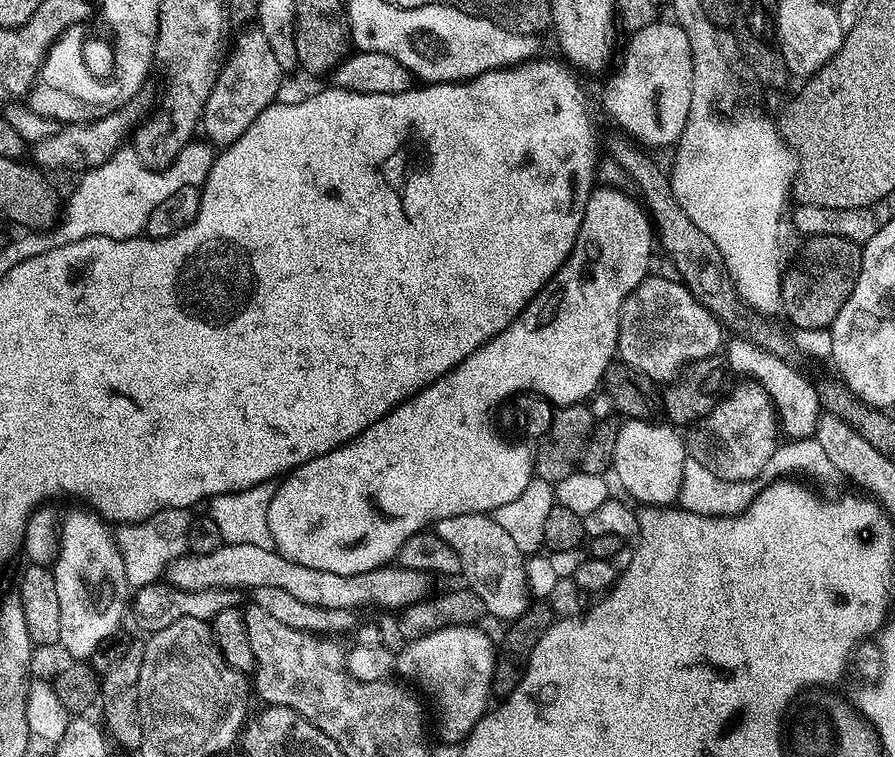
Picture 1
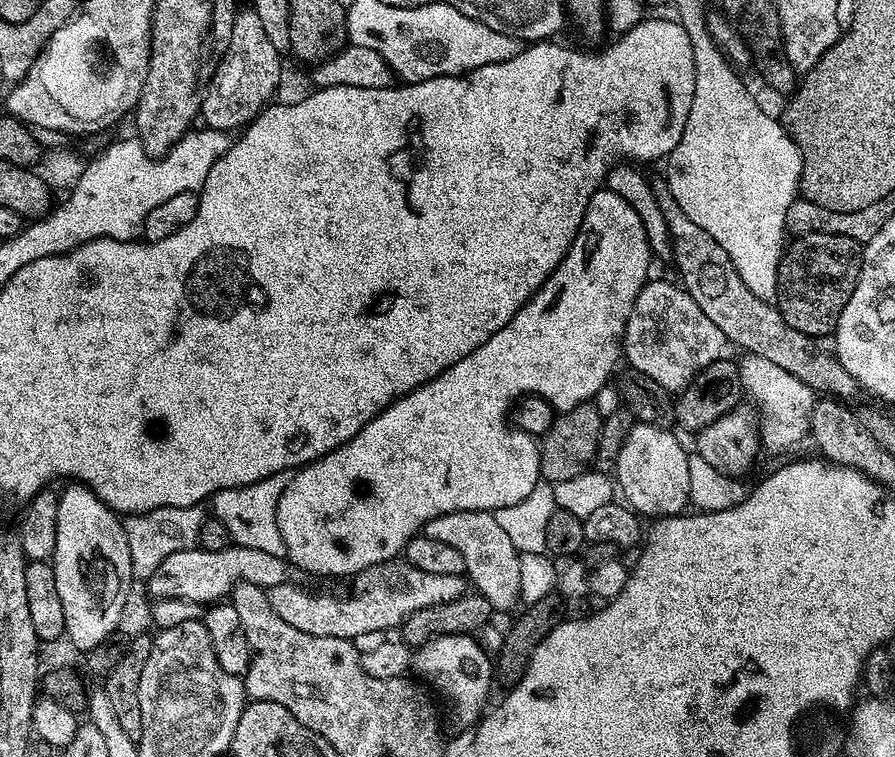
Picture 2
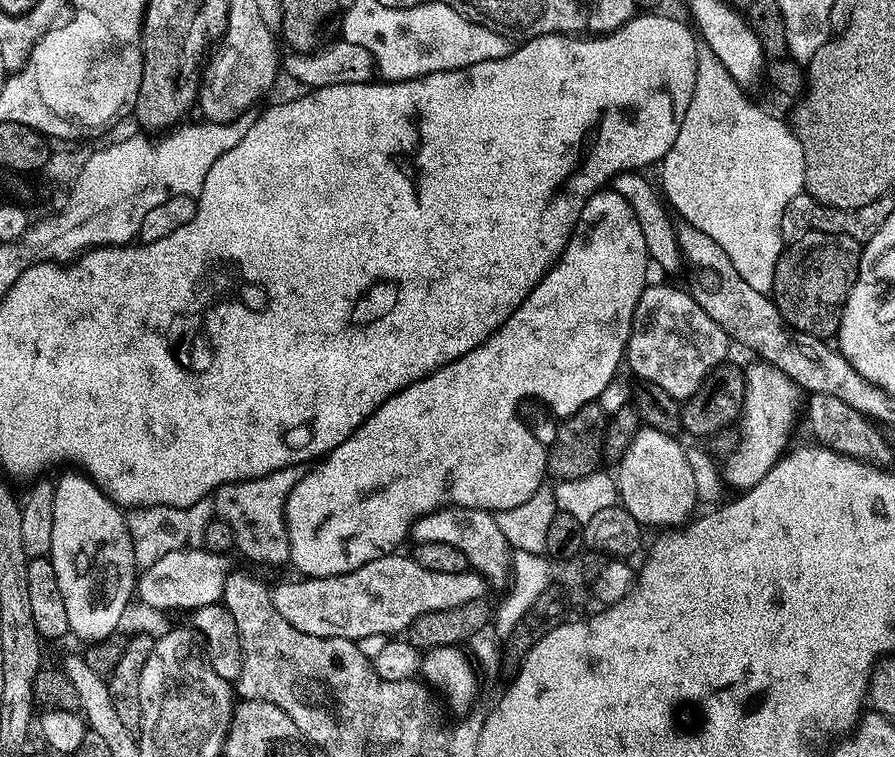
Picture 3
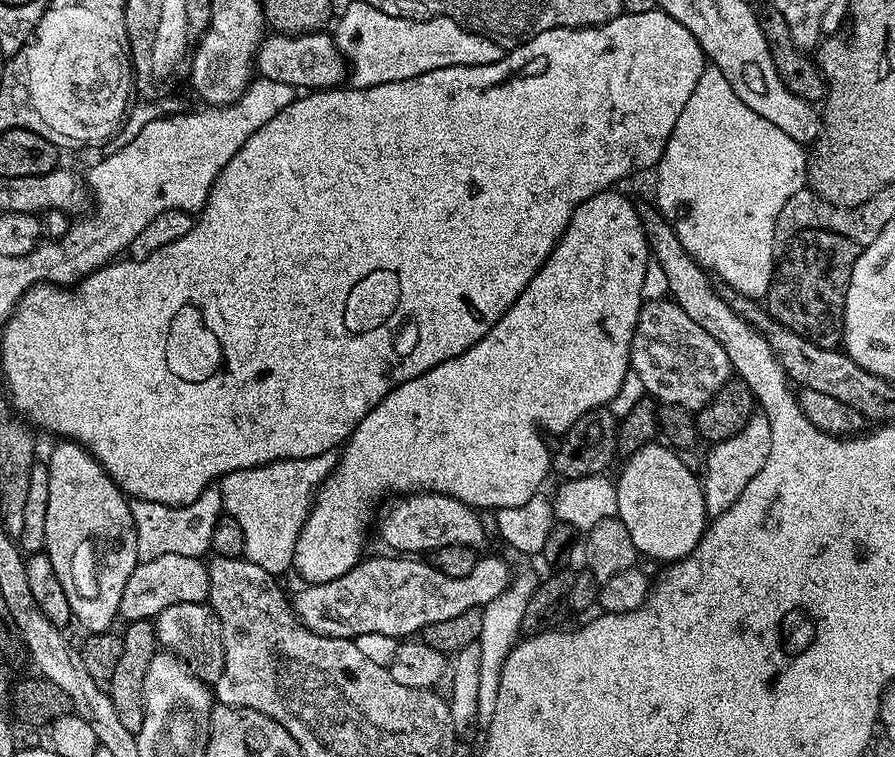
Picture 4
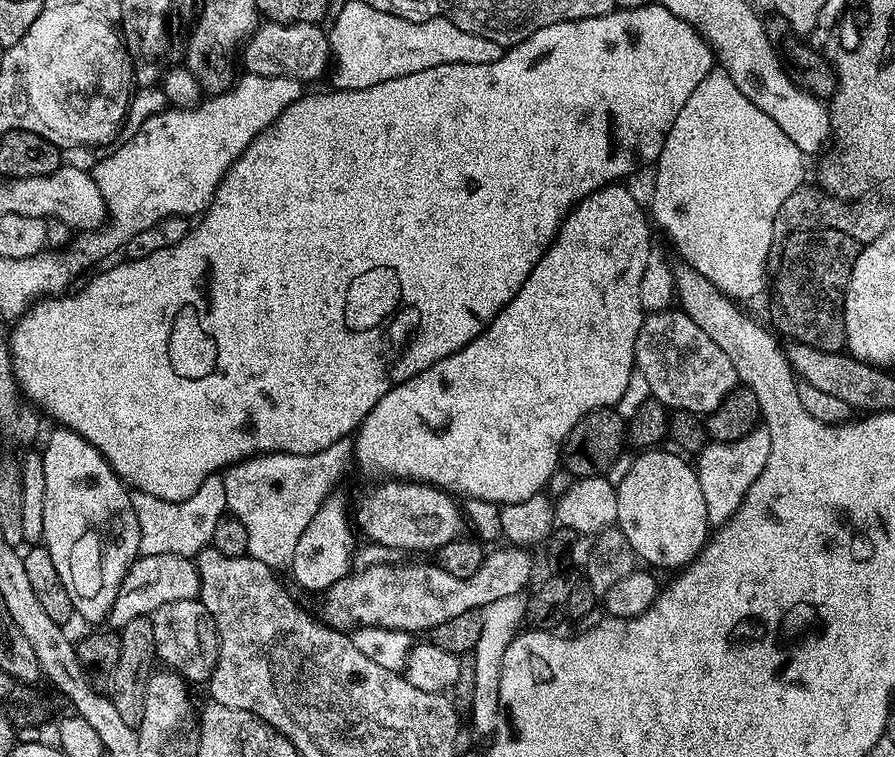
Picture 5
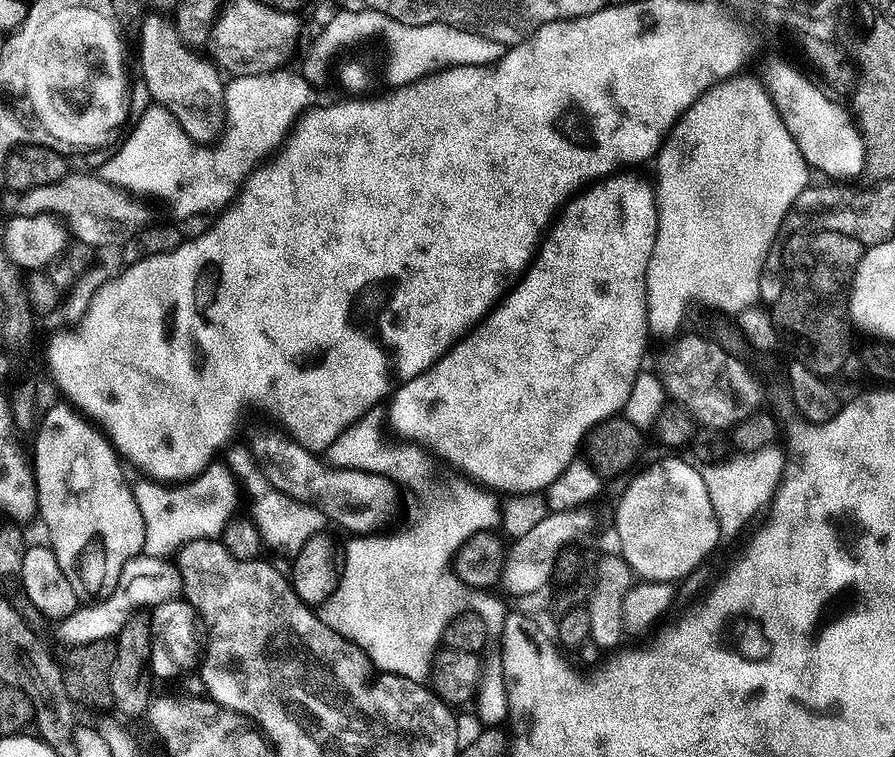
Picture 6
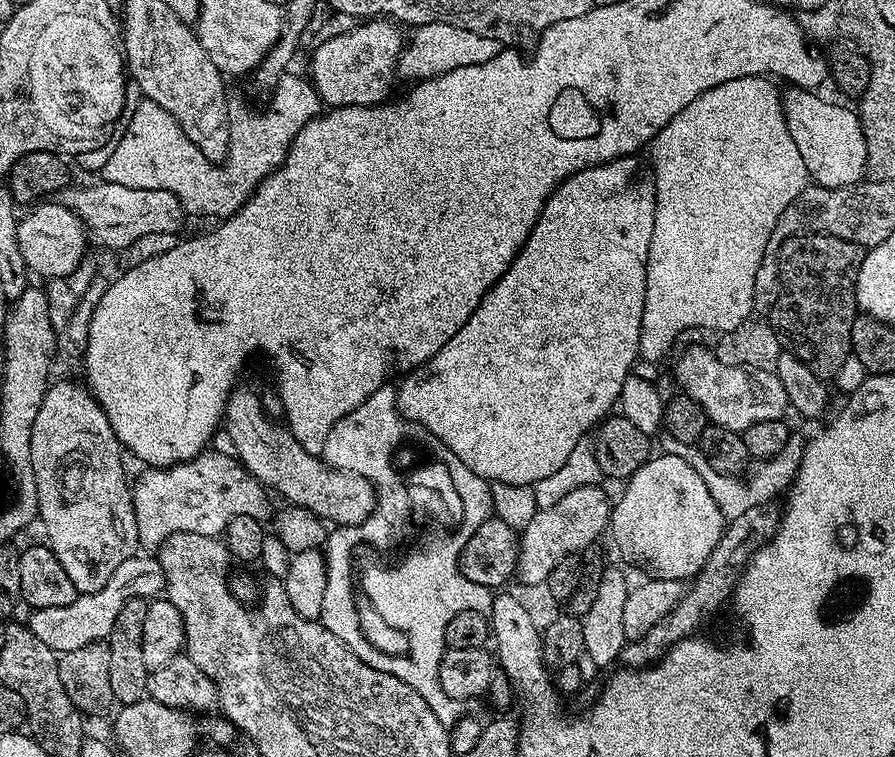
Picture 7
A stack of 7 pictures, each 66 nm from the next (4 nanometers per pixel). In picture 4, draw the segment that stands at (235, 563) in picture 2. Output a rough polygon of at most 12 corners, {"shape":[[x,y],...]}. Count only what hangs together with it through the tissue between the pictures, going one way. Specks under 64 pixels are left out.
{"shape":[[203,559],[139,561],[119,619],[152,620],[166,606],[208,599]]}

